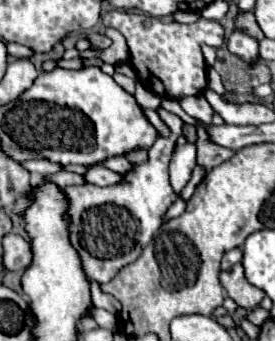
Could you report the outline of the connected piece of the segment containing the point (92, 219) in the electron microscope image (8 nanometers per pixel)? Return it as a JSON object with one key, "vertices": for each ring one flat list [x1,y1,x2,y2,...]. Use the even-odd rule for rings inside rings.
{"vertices":[[157,108,157,114,167,124,171,134,157,134,157,140,147,150,147,162,133,164,131,170,121,174,121,184,105,188,93,184,61,188,67,198,69,242,81,256,81,266,85,274,97,280,99,284,109,282,123,266,139,258,143,246,151,242,155,230,163,224,163,214,177,200,177,194,169,184,167,166,175,148,175,140,181,136,183,120,167,112,165,108]]}

